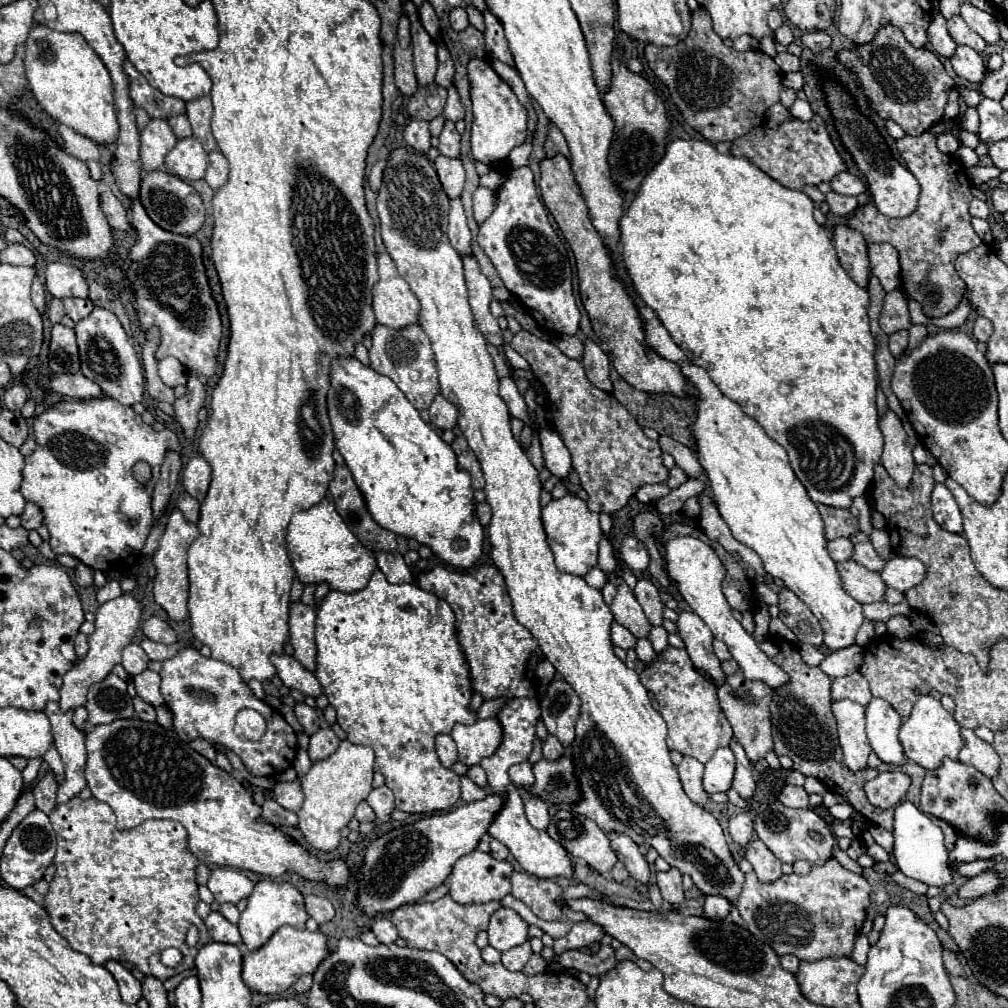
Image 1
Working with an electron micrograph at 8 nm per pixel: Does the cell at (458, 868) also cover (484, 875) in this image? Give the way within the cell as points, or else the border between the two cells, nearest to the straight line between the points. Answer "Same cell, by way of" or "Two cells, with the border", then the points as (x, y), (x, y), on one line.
Same cell, by way of (471, 867)

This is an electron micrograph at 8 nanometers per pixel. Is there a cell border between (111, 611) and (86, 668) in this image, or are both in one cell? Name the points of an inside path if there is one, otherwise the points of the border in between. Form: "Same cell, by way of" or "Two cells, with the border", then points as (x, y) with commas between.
Same cell, by way of (107, 657)

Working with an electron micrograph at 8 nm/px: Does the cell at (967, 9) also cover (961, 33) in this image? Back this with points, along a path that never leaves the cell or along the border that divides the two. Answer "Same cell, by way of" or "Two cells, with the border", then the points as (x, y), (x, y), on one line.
Two cells, with the border (960, 14), (965, 23), (988, 44)

